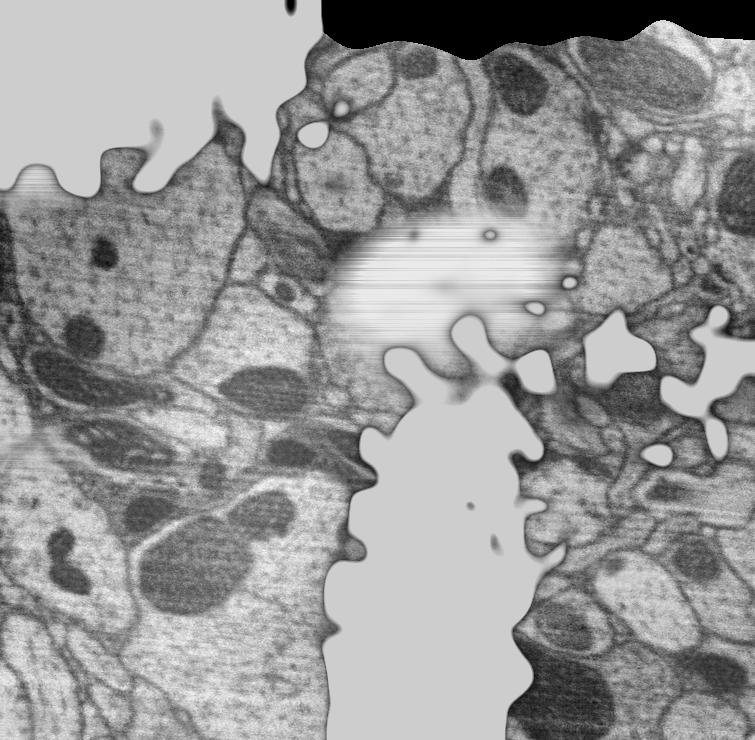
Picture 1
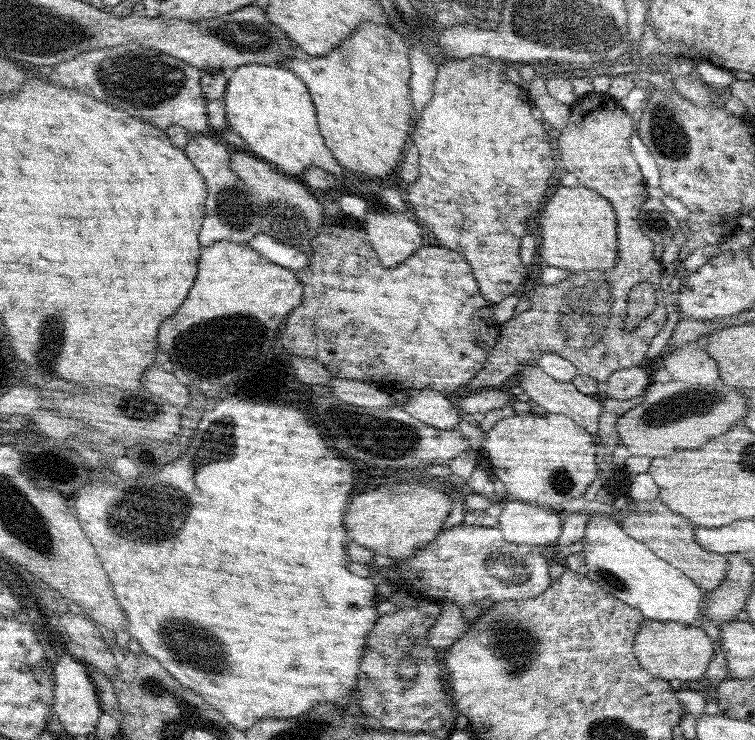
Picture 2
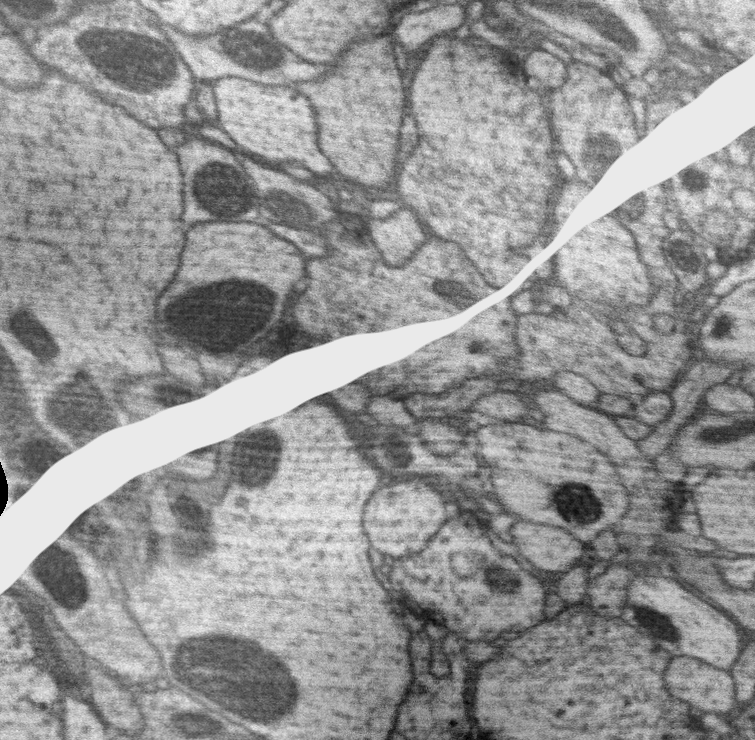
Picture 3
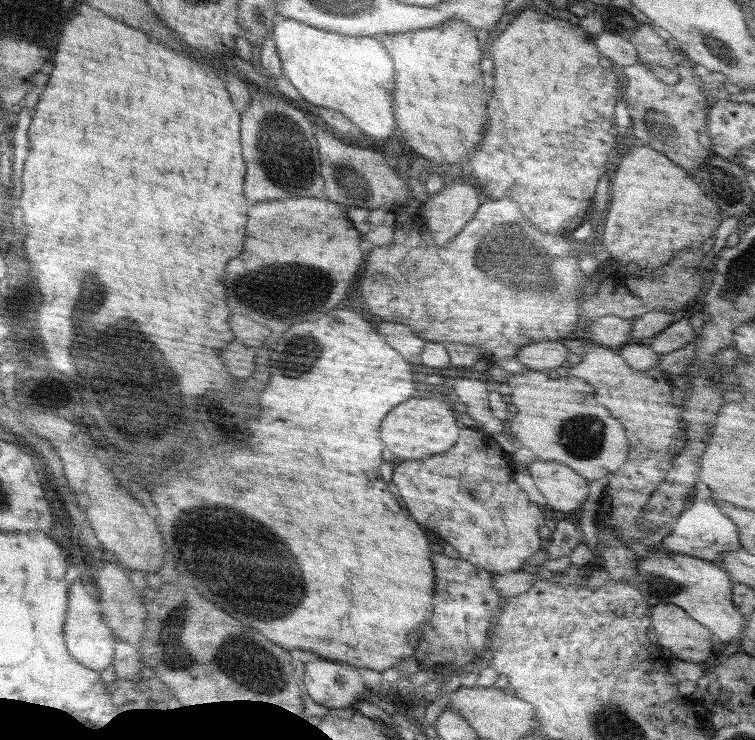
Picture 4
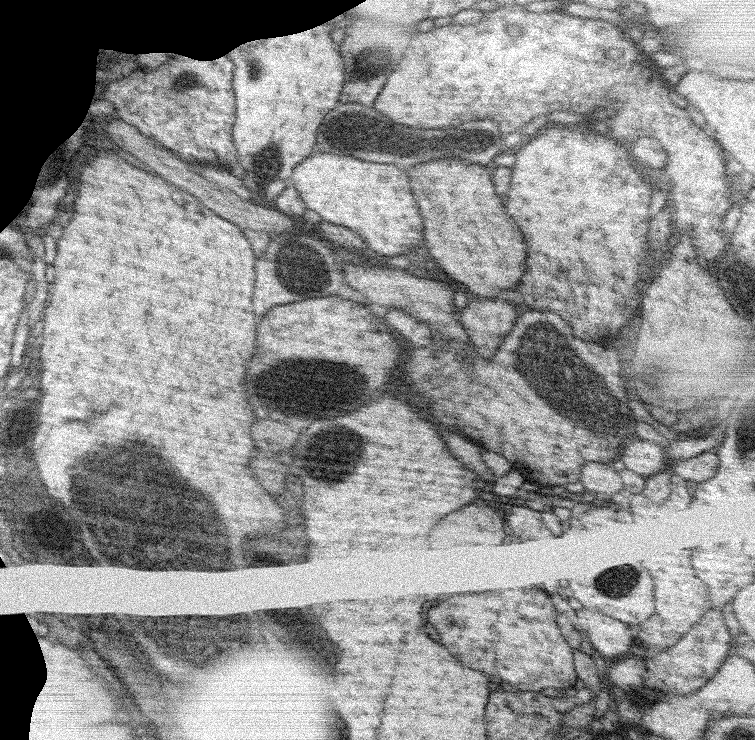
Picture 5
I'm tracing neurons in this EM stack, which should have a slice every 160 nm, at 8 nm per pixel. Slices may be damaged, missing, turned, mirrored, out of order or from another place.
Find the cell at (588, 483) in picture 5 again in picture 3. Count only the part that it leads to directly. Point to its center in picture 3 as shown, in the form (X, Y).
(504, 406)

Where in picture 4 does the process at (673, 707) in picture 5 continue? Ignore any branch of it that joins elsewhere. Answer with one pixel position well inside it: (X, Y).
(703, 532)

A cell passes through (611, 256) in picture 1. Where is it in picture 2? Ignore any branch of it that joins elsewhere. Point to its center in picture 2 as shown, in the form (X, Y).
(580, 231)

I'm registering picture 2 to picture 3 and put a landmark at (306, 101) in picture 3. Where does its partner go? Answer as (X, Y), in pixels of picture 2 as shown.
(321, 99)

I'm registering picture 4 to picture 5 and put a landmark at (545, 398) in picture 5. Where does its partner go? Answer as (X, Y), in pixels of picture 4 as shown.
(505, 289)

